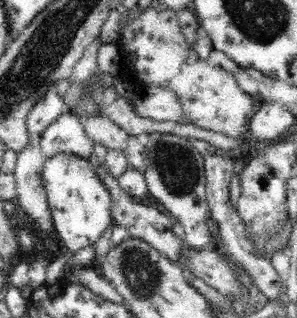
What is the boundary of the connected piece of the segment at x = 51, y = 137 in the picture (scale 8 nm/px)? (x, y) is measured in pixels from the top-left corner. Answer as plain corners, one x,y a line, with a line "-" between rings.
67,111
58,121
44,130
40,144
44,155
52,158
59,153
70,153
91,160
99,151
89,141
85,126

